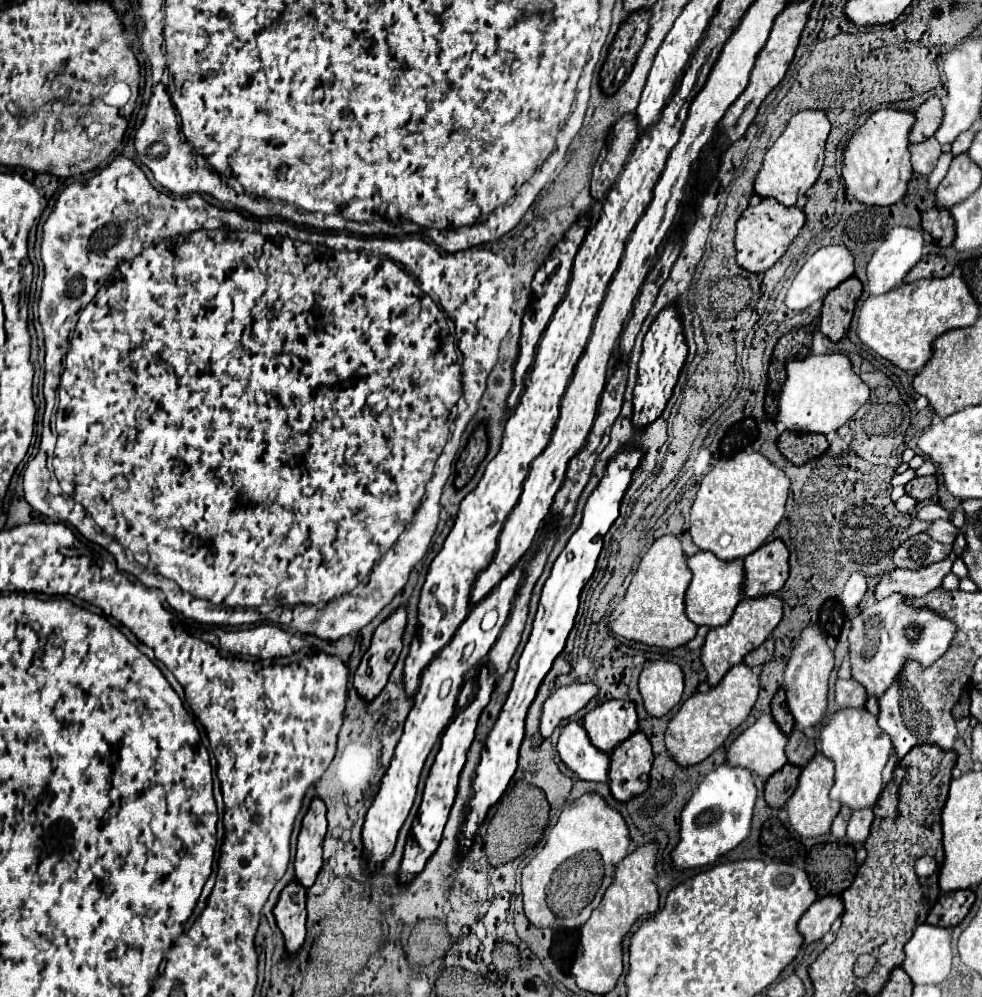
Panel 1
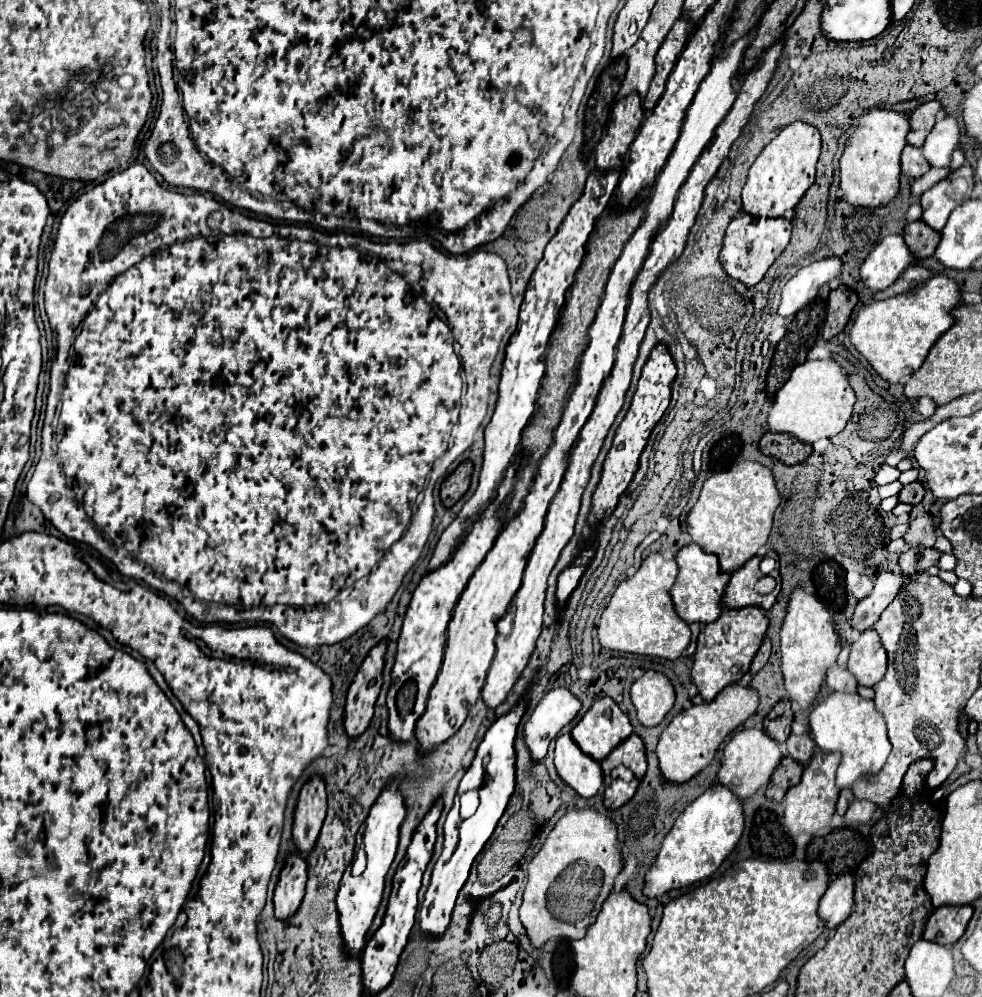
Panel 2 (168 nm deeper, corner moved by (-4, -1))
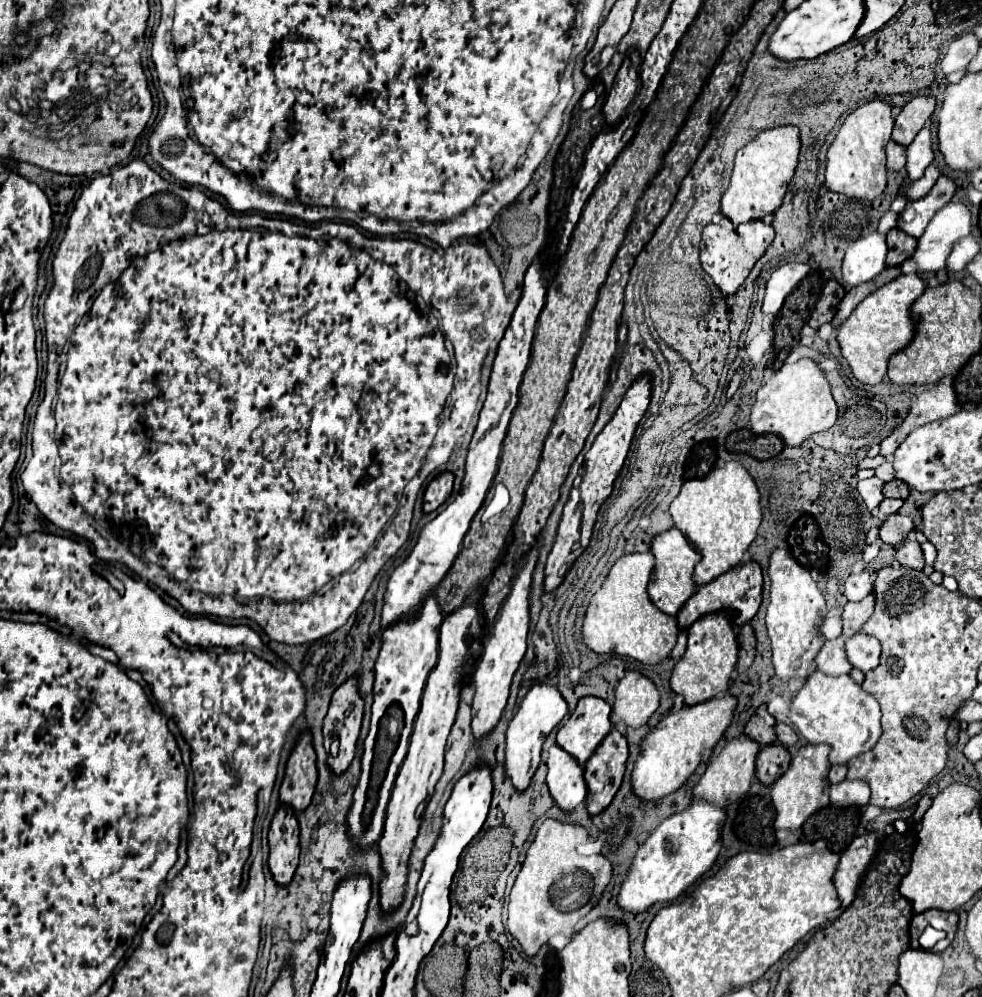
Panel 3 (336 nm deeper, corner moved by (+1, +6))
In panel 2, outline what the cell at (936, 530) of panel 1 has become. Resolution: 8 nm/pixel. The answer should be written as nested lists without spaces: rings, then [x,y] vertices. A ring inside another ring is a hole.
[[[922,516],[922,518],[910,520],[910,530],[906,532],[904,540],[908,546],[916,546],[916,544],[934,546],[938,536],[940,536],[940,530],[932,524],[930,516]]]

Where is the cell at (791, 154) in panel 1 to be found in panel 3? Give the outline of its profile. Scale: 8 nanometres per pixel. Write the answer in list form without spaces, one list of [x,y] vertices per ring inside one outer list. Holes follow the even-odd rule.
[[[775,127],[761,131],[751,143],[739,149],[735,155],[731,183],[721,197],[721,215],[729,217],[729,221],[737,227],[743,221],[763,219],[765,215],[773,213],[781,205],[785,189],[793,179],[799,149],[799,133],[793,127]]]

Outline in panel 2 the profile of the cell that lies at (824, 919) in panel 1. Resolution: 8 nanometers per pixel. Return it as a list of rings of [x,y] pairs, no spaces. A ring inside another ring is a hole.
[[[852,874],[838,876],[830,882],[830,886],[818,906],[818,916],[824,920],[828,930],[836,928],[838,924],[842,924],[850,916],[850,912],[854,908],[852,888],[854,888]]]

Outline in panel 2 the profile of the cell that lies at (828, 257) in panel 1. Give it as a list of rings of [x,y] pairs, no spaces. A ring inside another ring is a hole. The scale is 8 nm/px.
[[[828,256],[800,268],[796,276],[792,276],[786,282],[782,290],[782,302],[778,306],[778,314],[784,318],[794,316],[812,300],[818,298],[818,290],[824,284],[830,284],[830,288],[838,288],[840,276],[842,276],[842,260],[838,256]]]

